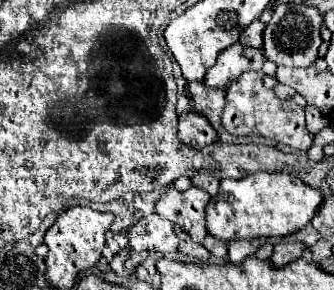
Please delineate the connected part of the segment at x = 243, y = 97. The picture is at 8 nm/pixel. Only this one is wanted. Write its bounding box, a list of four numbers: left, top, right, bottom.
[222,71,312,151]

